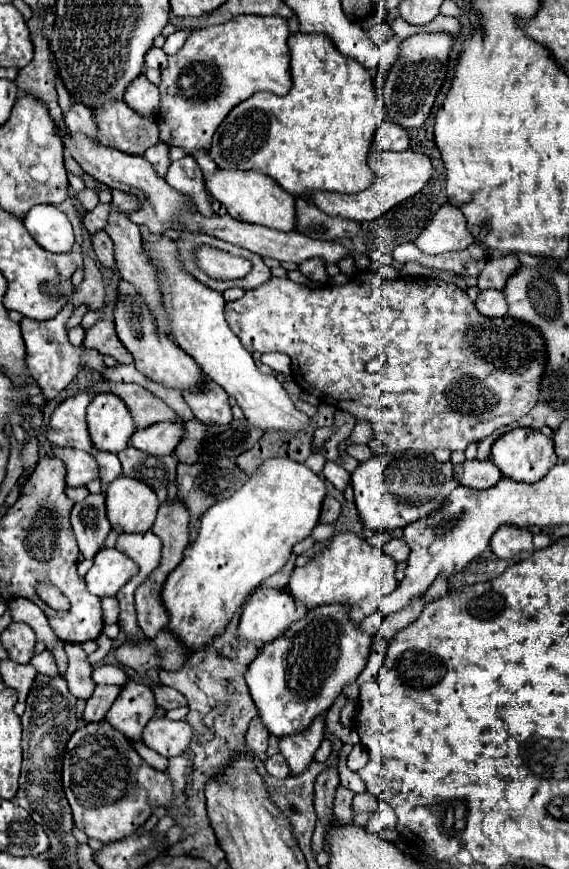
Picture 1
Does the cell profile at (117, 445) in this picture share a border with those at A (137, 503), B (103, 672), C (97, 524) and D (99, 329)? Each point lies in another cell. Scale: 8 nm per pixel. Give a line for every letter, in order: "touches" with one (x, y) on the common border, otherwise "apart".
A: apart
B: apart
C: apart
D: apart

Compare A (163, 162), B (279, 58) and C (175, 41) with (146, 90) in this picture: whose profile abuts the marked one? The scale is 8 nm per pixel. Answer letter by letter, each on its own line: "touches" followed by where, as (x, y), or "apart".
A: apart
B: touches (159, 101)
C: apart

